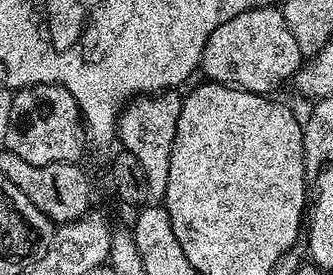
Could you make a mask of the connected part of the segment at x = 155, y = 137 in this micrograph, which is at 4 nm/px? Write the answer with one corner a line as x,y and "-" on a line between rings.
170,91
153,99
135,100
132,108
120,121
120,141
122,137
126,144
123,145
125,152
136,155
136,159
144,163
144,171
148,171
150,196
154,199
165,198
168,187
174,143
178,140
178,120
182,114
183,98
177,97
178,95
177,92

